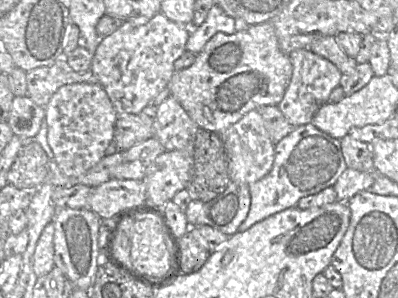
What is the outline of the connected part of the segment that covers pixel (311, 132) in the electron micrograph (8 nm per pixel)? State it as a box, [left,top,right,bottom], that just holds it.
[238,123,346,232]

